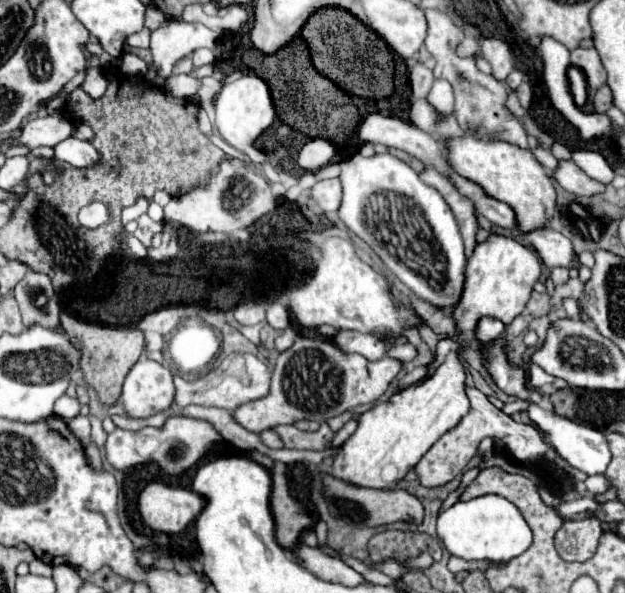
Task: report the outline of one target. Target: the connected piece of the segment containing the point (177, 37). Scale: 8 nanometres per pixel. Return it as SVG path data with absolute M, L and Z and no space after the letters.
M170 19L164 21L162 27L152 31L152 39L150 39L150 51L154 61L148 67L156 67L160 73L160 77L150 83L156 87L164 87L178 59L194 53L200 47L214 49L216 41L218 41L218 33L202 23L184 23L184 21L180 23Z

